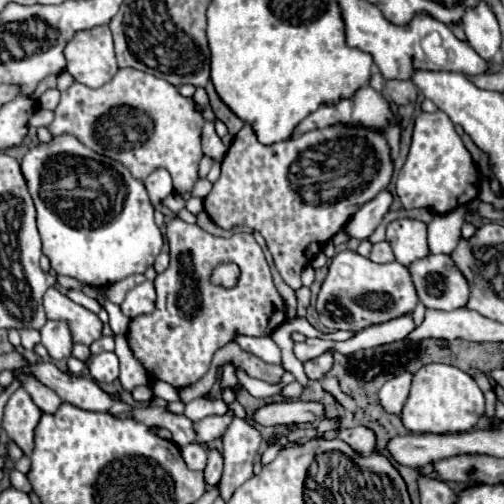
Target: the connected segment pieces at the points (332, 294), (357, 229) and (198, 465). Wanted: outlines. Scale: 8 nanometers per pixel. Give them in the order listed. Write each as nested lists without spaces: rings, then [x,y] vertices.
[[[343,249],[331,259],[329,273],[317,297],[317,315],[329,331],[343,329],[359,333],[369,325],[385,323],[397,319],[399,315],[413,313],[417,301],[417,291],[411,283],[411,275],[405,265],[397,261],[383,265],[373,263],[367,257],[361,257],[357,251]]]
[[[387,189],[381,191],[375,199],[371,199],[369,203],[365,203],[353,215],[353,219],[347,223],[345,231],[351,237],[355,237],[355,239],[367,239],[375,231],[375,227],[381,223],[383,215],[389,211],[391,203],[393,203],[393,195]]]
[[[191,443],[187,447],[181,449],[181,455],[187,463],[189,469],[197,469],[197,471],[203,471],[205,465],[207,465],[207,449],[203,445],[197,445],[197,443]]]

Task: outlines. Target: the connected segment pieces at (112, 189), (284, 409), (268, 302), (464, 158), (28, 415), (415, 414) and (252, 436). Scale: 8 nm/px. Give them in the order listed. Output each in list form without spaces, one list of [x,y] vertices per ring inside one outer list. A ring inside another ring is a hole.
[[[59,135],[47,145],[39,143],[29,149],[21,161],[21,169],[37,207],[37,227],[43,241],[43,253],[59,275],[75,277],[91,287],[109,287],[133,273],[145,273],[161,253],[163,235],[155,225],[147,189],[119,161],[91,151],[73,135]]]
[[[293,399],[263,405],[253,413],[253,419],[261,425],[297,425],[297,423],[313,423],[321,415],[323,415],[321,403]]]
[[[175,217],[167,223],[165,237],[171,247],[171,251],[169,251],[171,265],[167,267],[167,271],[159,273],[155,279],[157,307],[149,315],[139,315],[139,317],[131,319],[127,341],[129,341],[133,355],[145,365],[149,379],[169,381],[173,387],[181,389],[189,383],[195,383],[197,379],[201,379],[207,373],[213,353],[219,347],[223,347],[225,343],[233,341],[235,333],[269,335],[273,329],[277,329],[285,321],[285,305],[273,285],[265,255],[251,233],[237,233],[229,239],[223,239],[223,237],[215,237],[215,235],[203,231],[197,225],[189,225]],[[227,261],[237,263],[241,269],[239,285],[231,291],[217,289],[209,283],[209,273],[215,269],[215,265],[227,263]]]
[[[443,111],[417,115],[409,155],[397,175],[397,195],[405,209],[427,207],[435,213],[449,213],[471,203],[479,195],[475,161]]]
[[[19,387],[7,401],[3,413],[3,431],[11,441],[15,441],[25,455],[33,451],[33,431],[41,419],[39,407],[33,403],[31,395]]]
[[[433,363],[415,373],[401,419],[411,433],[461,433],[473,429],[483,413],[485,397],[477,383],[457,367]]]
[[[233,417],[227,427],[227,443],[223,443],[225,469],[221,477],[221,499],[227,501],[251,475],[257,449],[263,437],[247,421]]]

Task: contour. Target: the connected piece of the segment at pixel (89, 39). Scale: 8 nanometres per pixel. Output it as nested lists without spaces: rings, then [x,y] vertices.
[[[107,25],[79,31],[65,47],[67,71],[87,87],[101,87],[117,73],[113,39]]]

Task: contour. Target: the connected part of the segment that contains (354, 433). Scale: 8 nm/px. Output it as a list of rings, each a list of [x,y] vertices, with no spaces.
[[[363,425],[351,429],[339,429],[339,439],[349,443],[361,455],[369,455],[375,447],[375,433]]]

